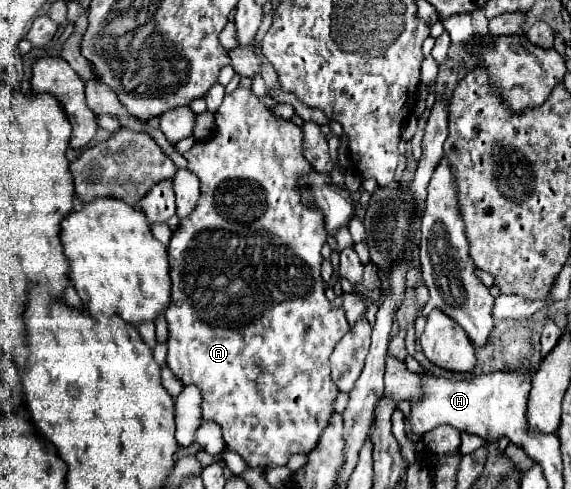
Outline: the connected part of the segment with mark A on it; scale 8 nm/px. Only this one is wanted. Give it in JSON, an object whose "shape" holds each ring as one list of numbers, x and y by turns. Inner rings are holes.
{"shape":[[237,88,227,94,221,108,215,112,215,136,211,140,195,142,191,152,185,154,187,170,201,180,201,198,195,210,189,216,181,218,179,228,173,232,173,238,167,248,171,264,171,304,165,310,165,318,169,324,167,366,181,380,181,384,193,384,201,390,203,418,213,420,223,428,225,448,239,454,249,466,283,466,287,464,291,454,307,454,309,450,313,450,321,432,329,424,329,418,333,414,333,402,339,396,337,388,333,388,333,378,329,376,329,356,335,344,351,328,345,318,345,312,337,312,337,308,331,308,331,302,325,296,325,282,321,278,319,266,323,260,321,248,325,244,327,232,323,224,323,212,317,206,305,204,301,200,299,180,303,180,303,176,307,176,313,168,303,156,301,140,301,128,291,120,275,116,259,102,251,88]]}

